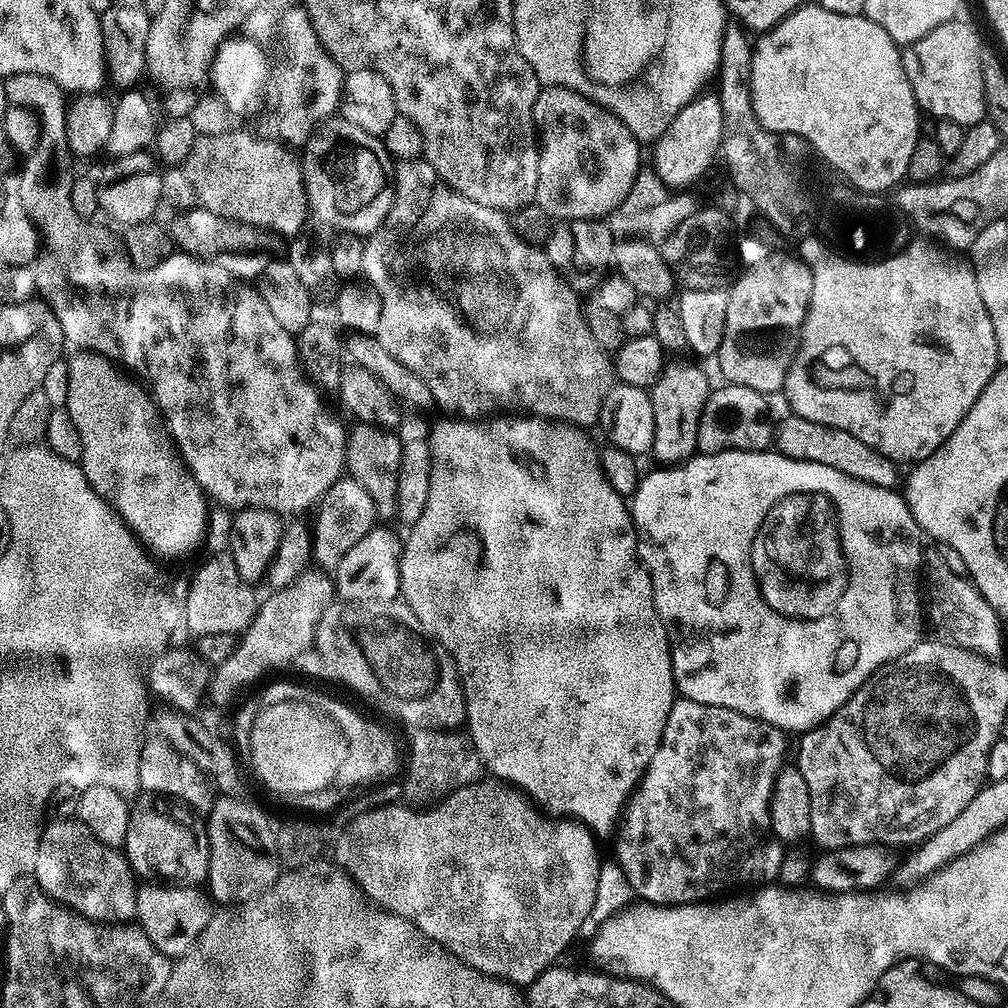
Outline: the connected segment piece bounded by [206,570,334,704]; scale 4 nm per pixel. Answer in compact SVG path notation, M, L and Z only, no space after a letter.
M309 570L300 575L290 586L275 589L271 594L259 601L256 617L250 622L250 626L244 629L242 635L237 639L236 649L226 658L226 662L215 665L208 683L206 700L209 704L228 704L236 696L239 688L252 684L255 680L263 681L271 668L284 668L294 665L298 654L311 649L316 642L316 627L326 609L334 603L334 580L327 571Z

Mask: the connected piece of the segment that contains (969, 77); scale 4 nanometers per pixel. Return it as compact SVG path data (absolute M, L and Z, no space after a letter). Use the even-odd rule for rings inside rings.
M963 18L948 20L930 30L910 45L903 61L904 73L921 113L936 116L937 121L949 120L971 126L985 119L984 65L980 52L980 36Z

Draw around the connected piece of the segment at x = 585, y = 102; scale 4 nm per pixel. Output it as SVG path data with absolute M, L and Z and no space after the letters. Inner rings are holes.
M544 86L538 98L534 98L534 126L540 146L535 203L540 204L546 214L560 222L599 220L607 217L607 212L614 211L631 194L636 175L640 172L642 144L613 112L607 112L574 90L566 90L562 86Z

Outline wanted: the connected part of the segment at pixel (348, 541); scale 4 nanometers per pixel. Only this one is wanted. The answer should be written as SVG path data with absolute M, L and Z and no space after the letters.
M342 478L326 490L326 494L314 509L316 521L310 524L312 537L312 559L321 569L334 570L346 553L362 538L366 538L368 531L377 523L378 517L374 510L374 500L358 482L351 478Z

